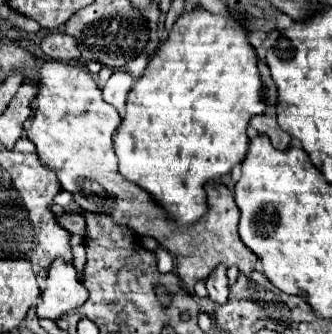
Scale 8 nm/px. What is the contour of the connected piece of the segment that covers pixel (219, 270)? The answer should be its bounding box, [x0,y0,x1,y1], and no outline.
[205,265,229,305]

